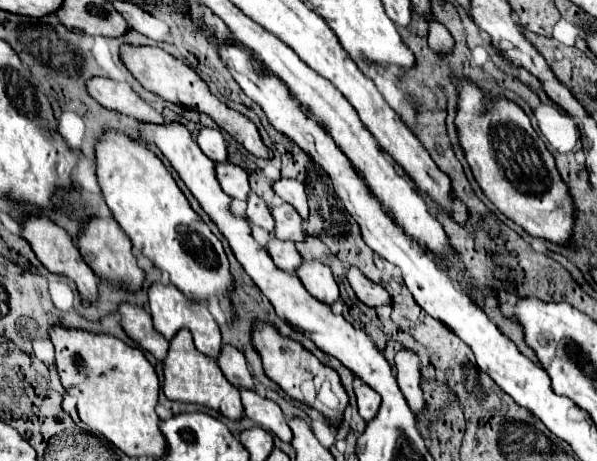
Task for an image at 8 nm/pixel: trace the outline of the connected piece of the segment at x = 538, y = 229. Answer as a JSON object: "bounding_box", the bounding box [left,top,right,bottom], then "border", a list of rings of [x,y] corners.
{"bounding_box":[455,79,573,243],"border":[[[455,79],[455,85],[459,91],[455,125],[459,129],[461,147],[465,149],[471,171],[473,171],[479,187],[483,189],[483,193],[505,217],[509,217],[511,221],[521,225],[529,235],[543,237],[553,243],[567,243],[571,237],[571,227],[573,227],[573,201],[567,193],[563,179],[559,177],[553,155],[547,151],[545,141],[531,127],[531,121],[525,115],[525,111],[519,105],[515,105],[513,101],[499,97],[499,95],[493,97],[491,101],[485,101],[485,93],[479,91],[473,83],[469,83],[465,79]]]}

